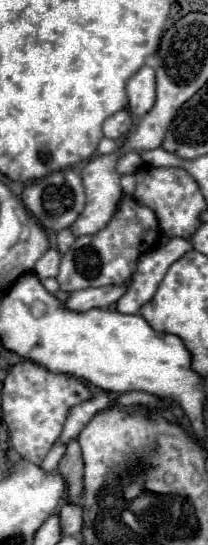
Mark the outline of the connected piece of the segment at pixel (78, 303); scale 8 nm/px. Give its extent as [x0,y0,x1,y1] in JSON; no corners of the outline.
[65,282,131,312]

